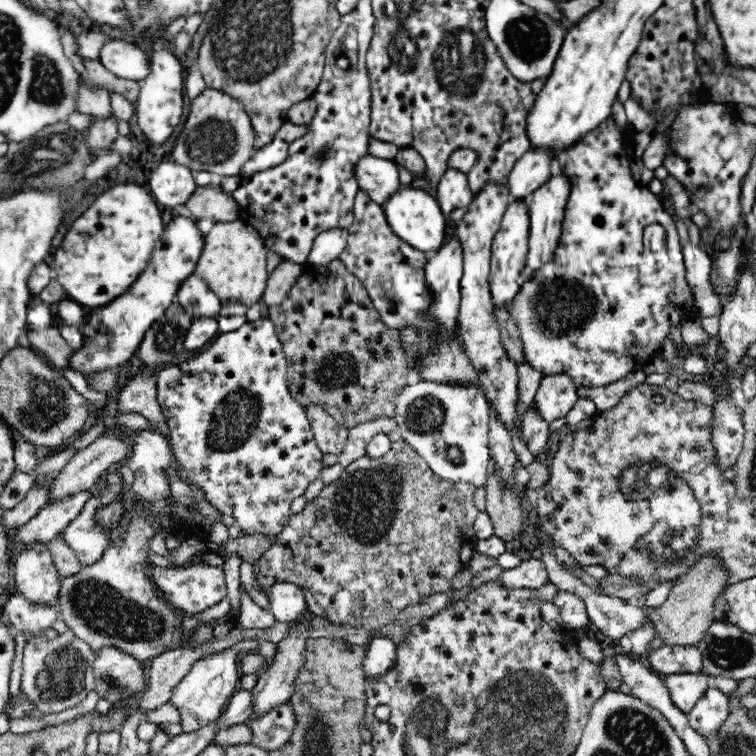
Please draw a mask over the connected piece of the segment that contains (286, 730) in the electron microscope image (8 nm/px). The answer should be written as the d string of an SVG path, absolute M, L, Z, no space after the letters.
M287 702L268 710L264 716L249 720L252 731L252 744L264 750L276 750L284 746L292 736L296 726L293 708Z

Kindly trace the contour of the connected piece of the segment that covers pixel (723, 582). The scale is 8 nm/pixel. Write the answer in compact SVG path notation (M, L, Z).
M711 553L708 557L699 558L693 566L690 566L679 582L672 587L664 604L656 606L656 608L648 608L644 601L635 600L634 603L647 613L656 627L656 632L662 638L663 644L666 646L697 645L704 638L708 628L715 622L715 600L728 586L727 580L728 575L723 569L720 559Z

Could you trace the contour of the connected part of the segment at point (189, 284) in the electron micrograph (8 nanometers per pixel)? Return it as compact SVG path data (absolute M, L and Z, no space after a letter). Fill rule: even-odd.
M194 273L180 285L175 300L194 318L217 317L222 304L219 296Z

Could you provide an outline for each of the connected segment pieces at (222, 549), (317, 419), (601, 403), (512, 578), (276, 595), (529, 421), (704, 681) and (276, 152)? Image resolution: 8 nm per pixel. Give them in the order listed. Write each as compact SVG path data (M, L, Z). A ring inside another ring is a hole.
M242 535L238 538L228 538L226 544L220 544L218 554L237 554L242 561L255 565L255 563L267 552L275 542L270 535Z
M308 405L305 411L322 454L340 454L346 444L349 429L338 424L320 405Z
M631 372L630 375L610 382L604 387L596 387L593 389L579 388L577 390L577 398L589 398L593 400L600 408L612 408L632 387L645 382L647 375L644 372Z
M522 560L517 567L502 569L503 573L497 579L504 587L538 589L548 586L548 569L541 560Z
M282 581L265 590L276 621L292 622L305 614L307 600L297 584Z
M532 402L524 414L520 431L528 450L535 459L536 456L540 456L544 452L547 447L546 442L552 437L552 433L548 431L548 425L549 423L541 418Z
M703 671L668 674L663 676L672 702L684 713L688 714L698 699L712 686L712 676Z
M276 137L273 142L270 142L270 145L266 144L266 148L255 150L244 166L240 168L243 177L246 178L254 172L267 171L268 168L282 164L288 156L288 148L288 143Z

